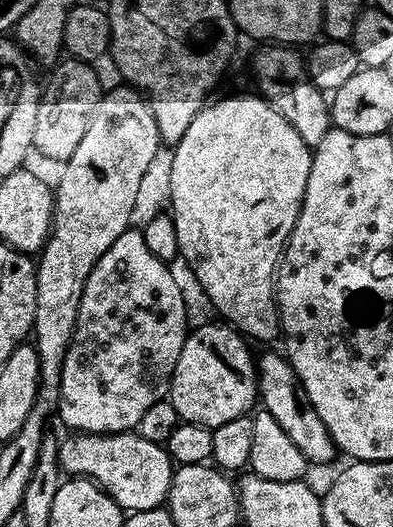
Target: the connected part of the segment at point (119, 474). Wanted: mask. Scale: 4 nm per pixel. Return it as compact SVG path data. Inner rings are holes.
M136 433L119 435L82 435L62 438L57 448L57 462L69 477L92 479L121 506L122 511L150 511L169 498L175 464L162 444L147 441Z

